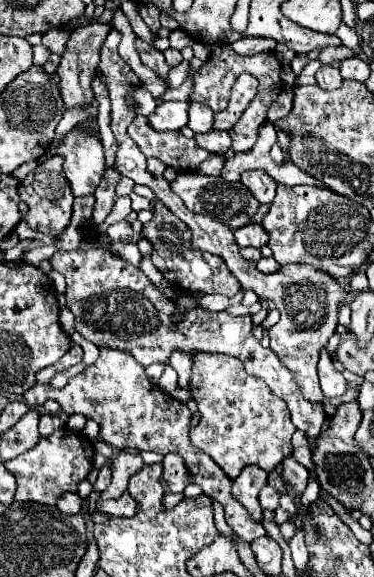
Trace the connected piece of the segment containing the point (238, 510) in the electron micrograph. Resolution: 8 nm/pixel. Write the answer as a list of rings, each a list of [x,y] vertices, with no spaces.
[[[102,347],[98,361],[90,365],[84,373],[72,377],[64,389],[54,389],[50,385],[36,383],[30,391],[24,393],[24,399],[30,407],[54,399],[60,403],[64,413],[68,415],[80,413],[88,419],[94,419],[100,425],[100,439],[104,439],[116,449],[132,447],[140,451],[156,451],[162,455],[166,453],[182,455],[194,483],[200,485],[210,499],[222,503],[226,511],[226,523],[242,541],[252,543],[254,539],[266,535],[264,527],[258,521],[254,521],[248,515],[248,511],[232,497],[230,493],[232,481],[226,477],[226,473],[214,463],[210,455],[202,453],[198,447],[190,443],[188,435],[192,429],[192,411],[184,403],[170,397],[154,383],[150,383],[144,373],[144,367],[138,365],[130,353]]]

